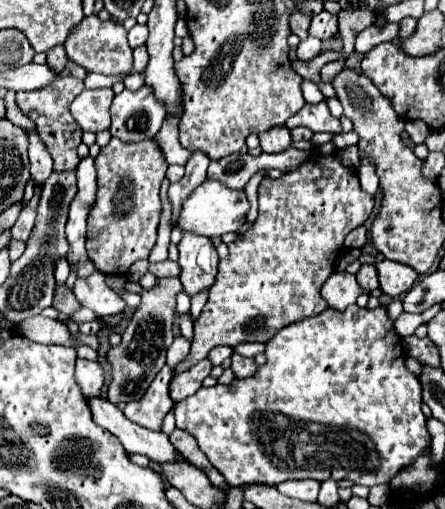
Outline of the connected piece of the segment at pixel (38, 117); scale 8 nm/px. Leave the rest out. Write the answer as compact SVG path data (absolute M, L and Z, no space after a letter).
M62 75L62 77L58 77L58 81L54 81L54 85L46 85L46 89L16 93L16 103L18 103L20 111L36 123L38 133L40 133L48 153L54 159L54 171L68 171L68 169L74 171L80 163L76 147L80 145L82 129L78 129L78 123L70 115L70 103L82 89L84 89L84 83L80 79L76 79L72 75Z

